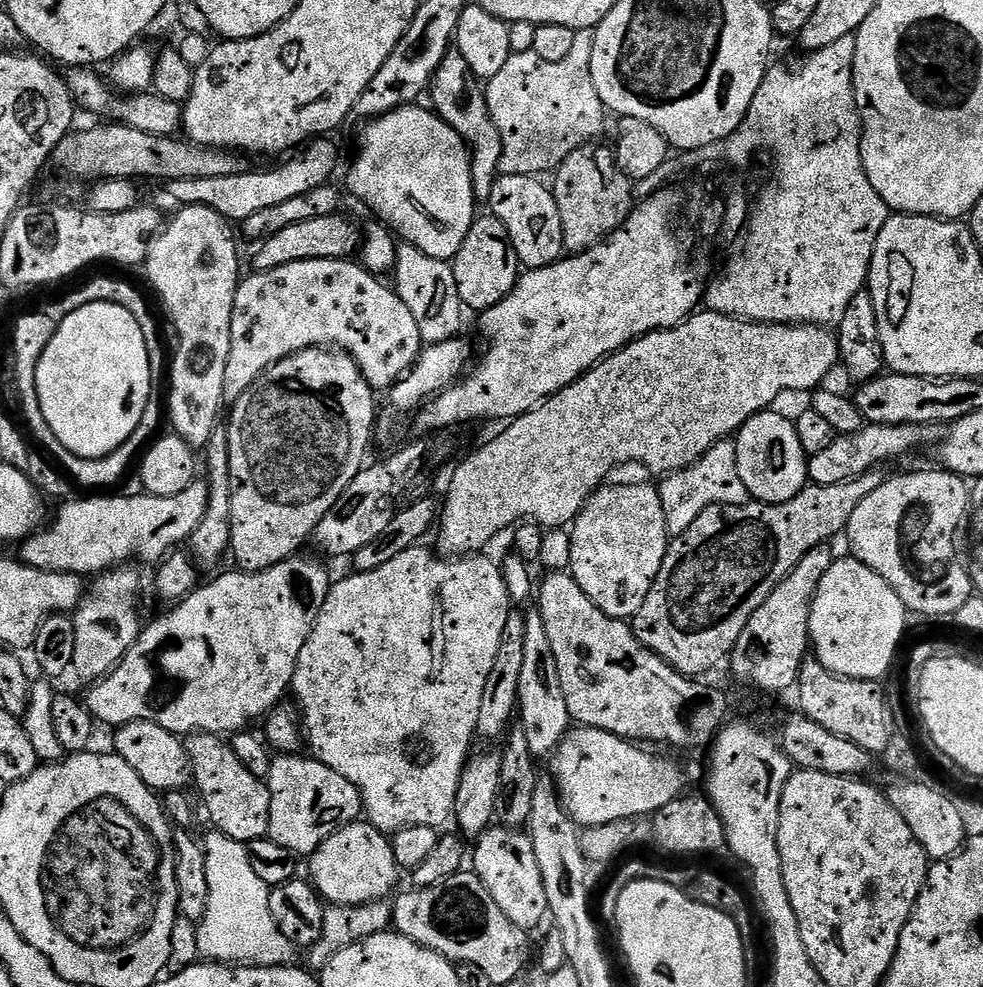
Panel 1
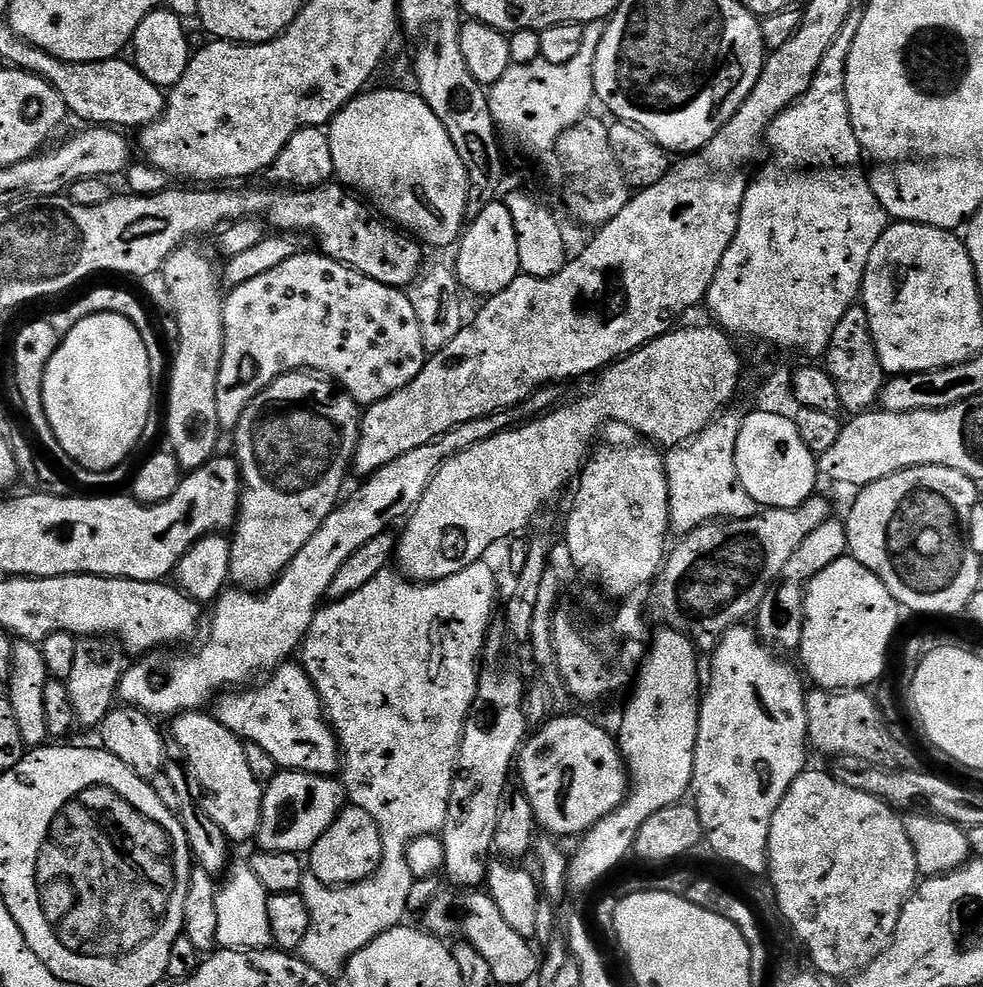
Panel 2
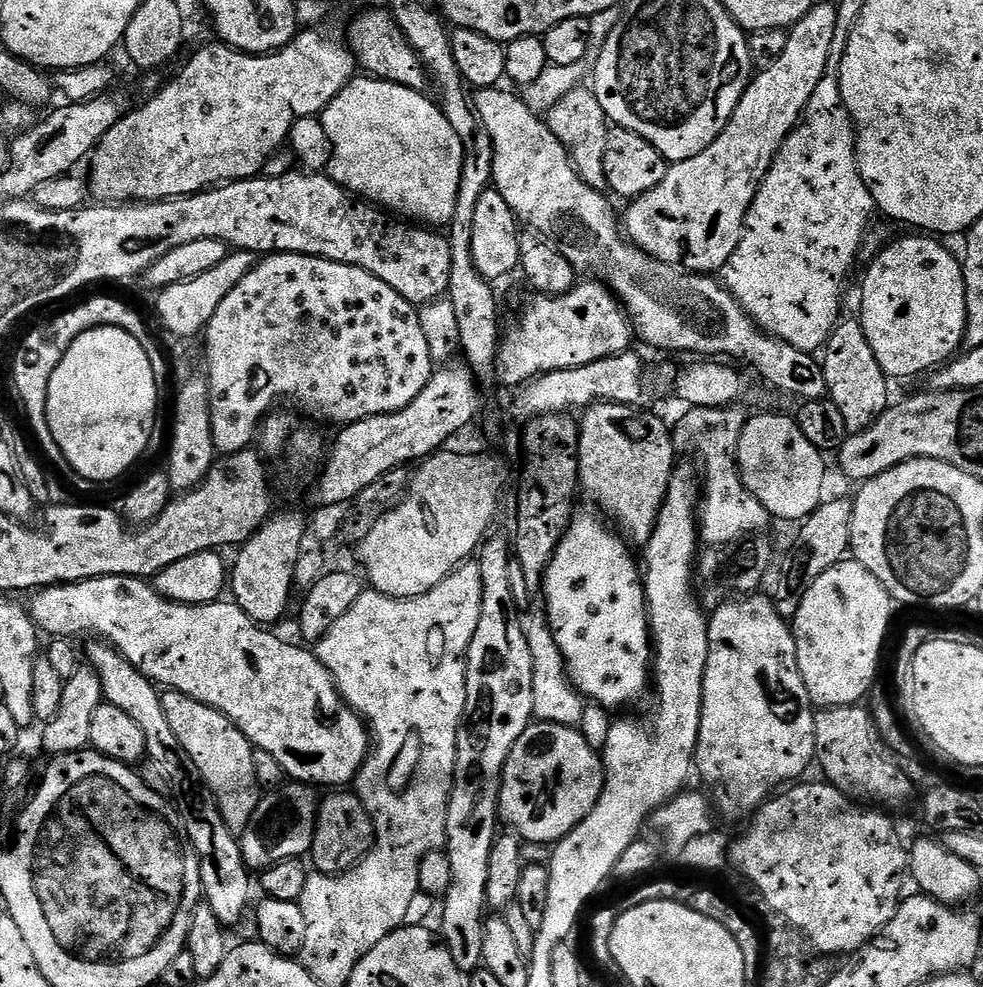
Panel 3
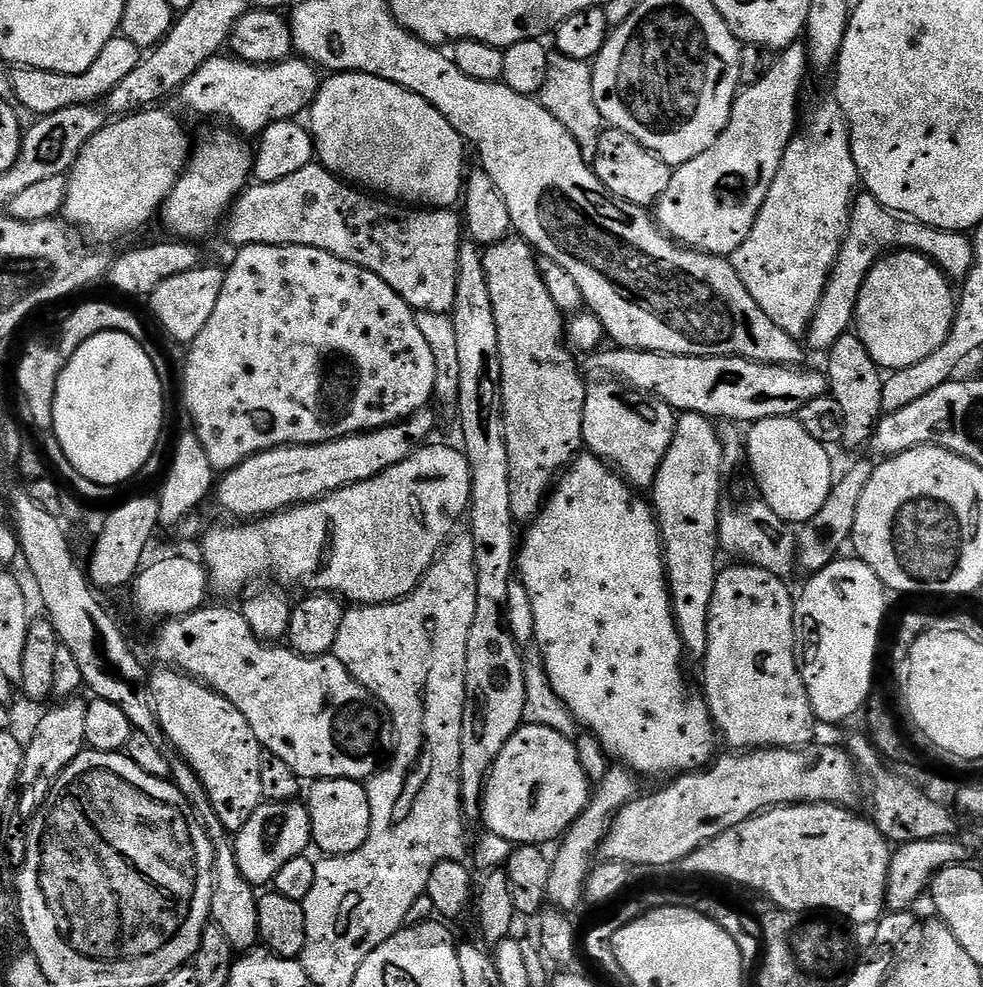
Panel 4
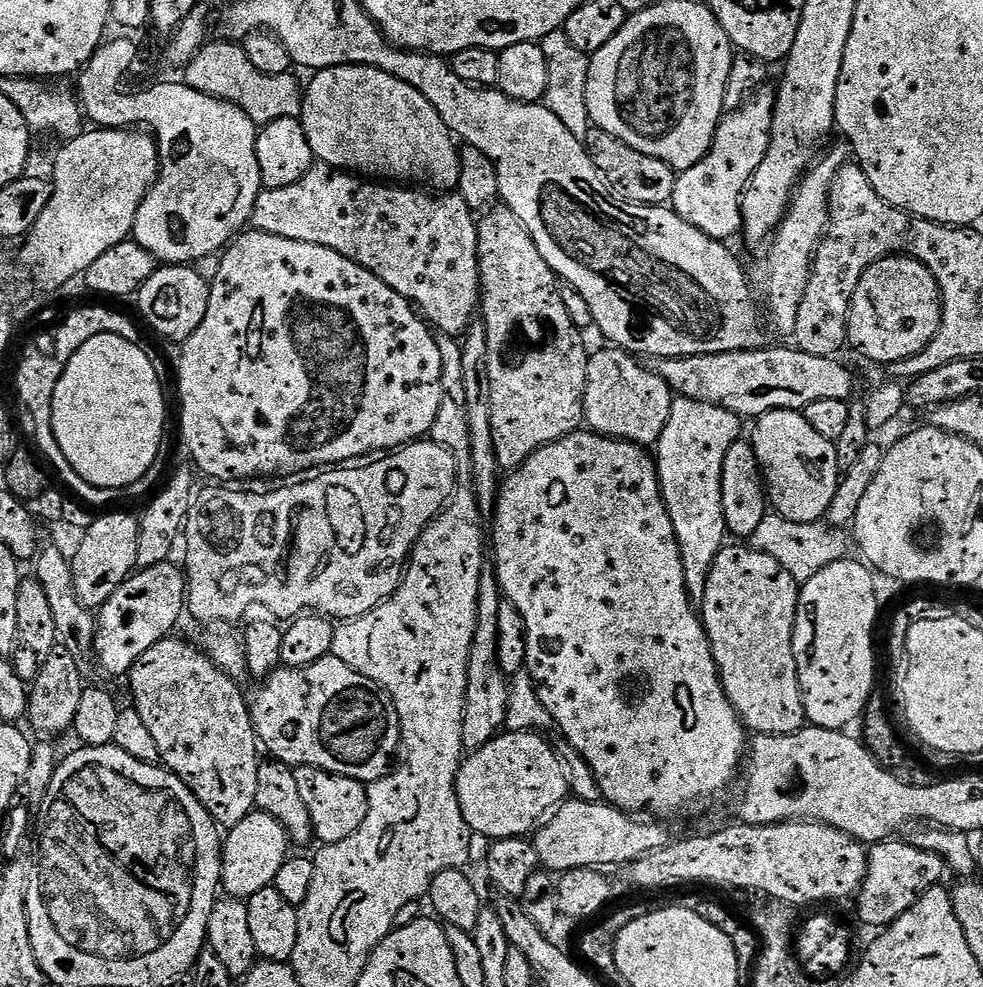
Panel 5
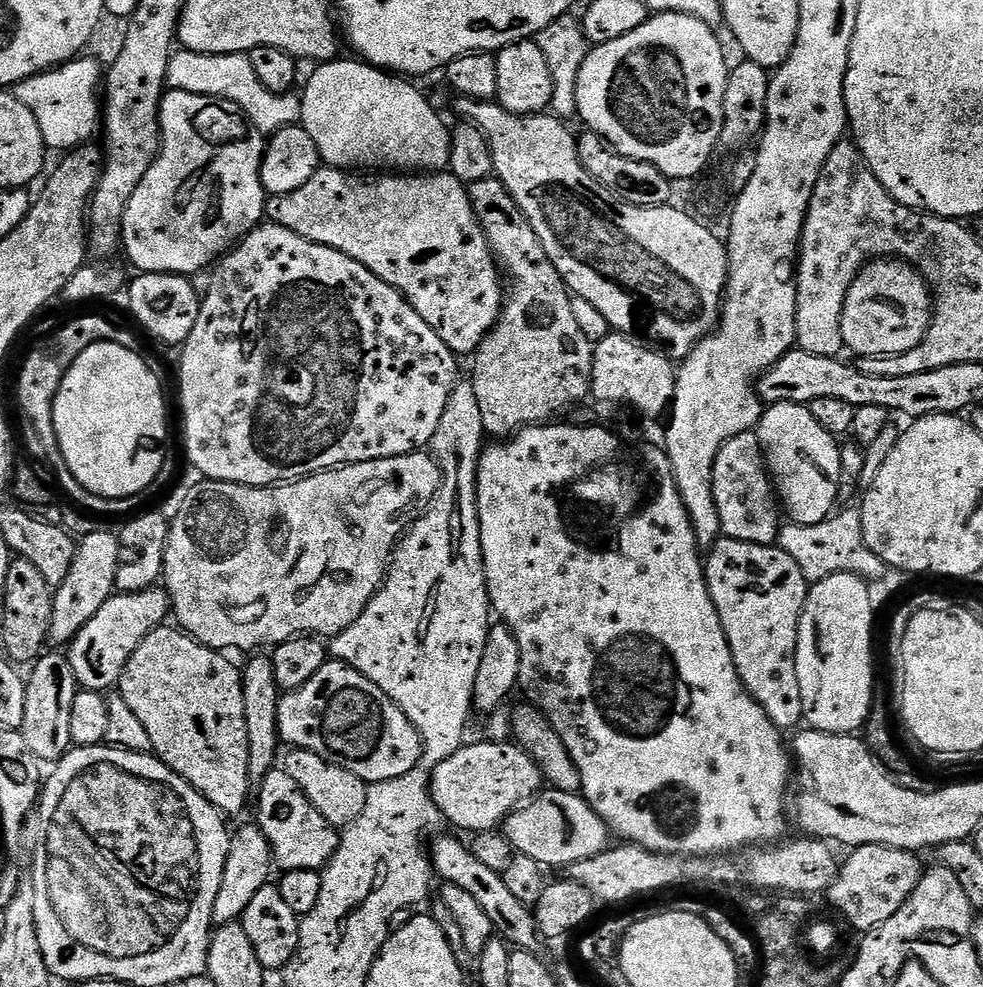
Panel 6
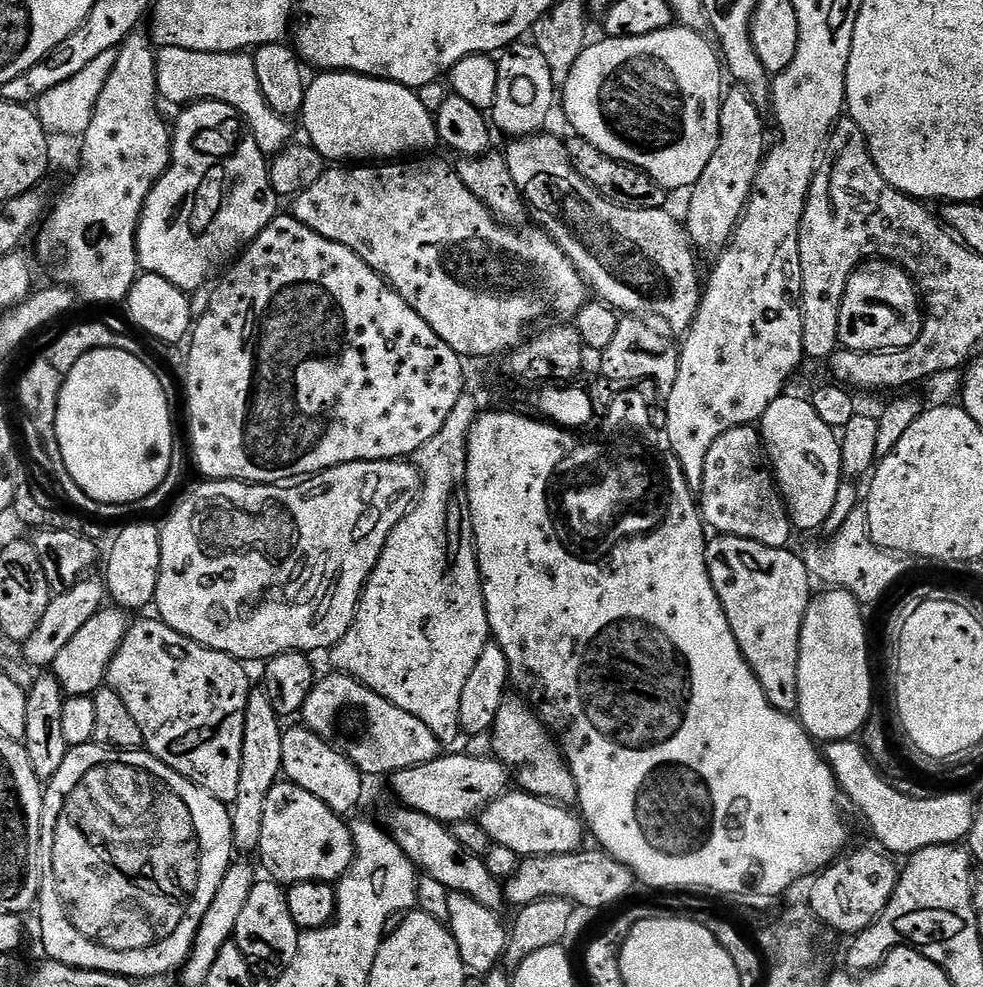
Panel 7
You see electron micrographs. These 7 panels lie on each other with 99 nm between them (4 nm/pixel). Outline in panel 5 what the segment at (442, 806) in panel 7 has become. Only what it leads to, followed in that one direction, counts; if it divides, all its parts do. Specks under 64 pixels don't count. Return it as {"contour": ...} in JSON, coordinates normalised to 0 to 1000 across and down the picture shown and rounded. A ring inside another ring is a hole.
{"contour":[[[514,741],[494,756],[483,759],[477,765],[480,767],[469,773],[464,803],[476,838],[485,848],[496,847],[497,852],[536,848],[558,824],[579,810],[574,774],[565,757],[549,746],[552,745],[548,741]]]}

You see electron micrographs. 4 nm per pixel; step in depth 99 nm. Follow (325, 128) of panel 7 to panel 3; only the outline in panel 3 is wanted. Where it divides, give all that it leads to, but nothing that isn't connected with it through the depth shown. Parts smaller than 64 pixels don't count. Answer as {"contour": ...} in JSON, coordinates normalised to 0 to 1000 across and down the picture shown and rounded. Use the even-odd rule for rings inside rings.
{"contour":[[[358,80],[328,114],[338,149],[338,163],[333,169],[338,183],[359,199],[369,201],[373,206],[386,209],[404,220],[431,229],[459,228],[466,209],[466,190],[470,184],[472,167],[470,144],[466,136],[462,136],[462,128],[454,124],[447,104],[443,100],[434,101],[431,93],[422,93],[392,81],[366,80]]]}

